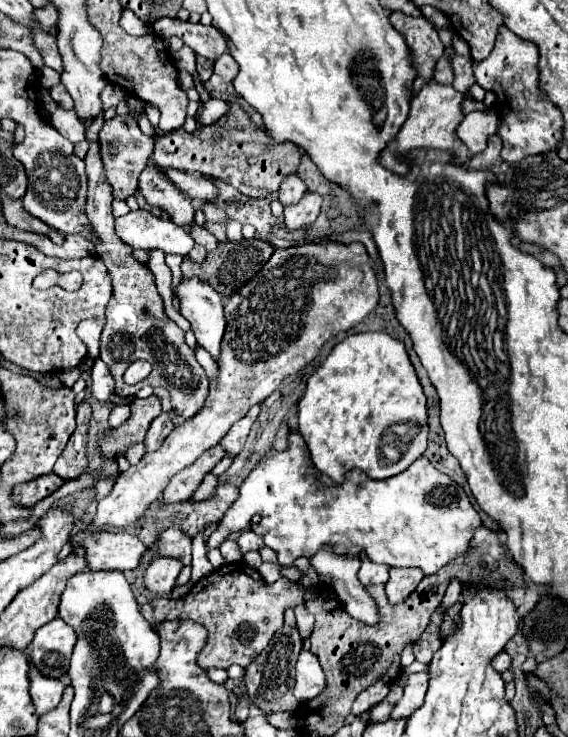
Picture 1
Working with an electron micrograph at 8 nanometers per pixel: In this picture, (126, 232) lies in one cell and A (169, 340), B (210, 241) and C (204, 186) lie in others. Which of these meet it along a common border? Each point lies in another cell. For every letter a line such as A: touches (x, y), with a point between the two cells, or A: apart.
A: touches (118, 235)
B: touches (191, 235)
C: apart

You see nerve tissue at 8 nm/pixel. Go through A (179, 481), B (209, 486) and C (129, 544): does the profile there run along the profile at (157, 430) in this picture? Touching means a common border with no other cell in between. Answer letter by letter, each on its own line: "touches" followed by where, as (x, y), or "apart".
A: apart
B: apart
C: apart

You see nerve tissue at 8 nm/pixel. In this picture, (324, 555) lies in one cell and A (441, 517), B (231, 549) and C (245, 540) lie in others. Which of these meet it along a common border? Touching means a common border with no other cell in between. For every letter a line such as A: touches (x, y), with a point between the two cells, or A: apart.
A: touches (334, 549)
B: apart
C: apart

